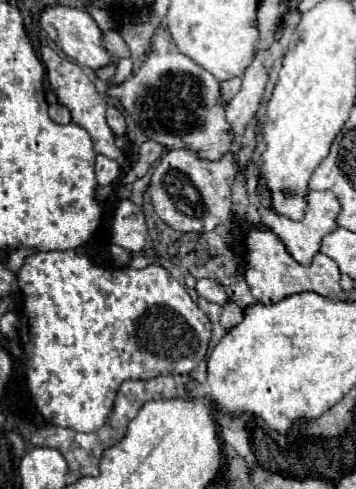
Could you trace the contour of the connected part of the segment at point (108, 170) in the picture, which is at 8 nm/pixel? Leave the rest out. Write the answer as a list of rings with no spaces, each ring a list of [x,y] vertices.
[[[97,155],[97,163],[95,163],[95,175],[97,175],[97,183],[101,187],[111,185],[117,181],[119,177],[119,165],[115,161],[111,161],[109,157]]]

